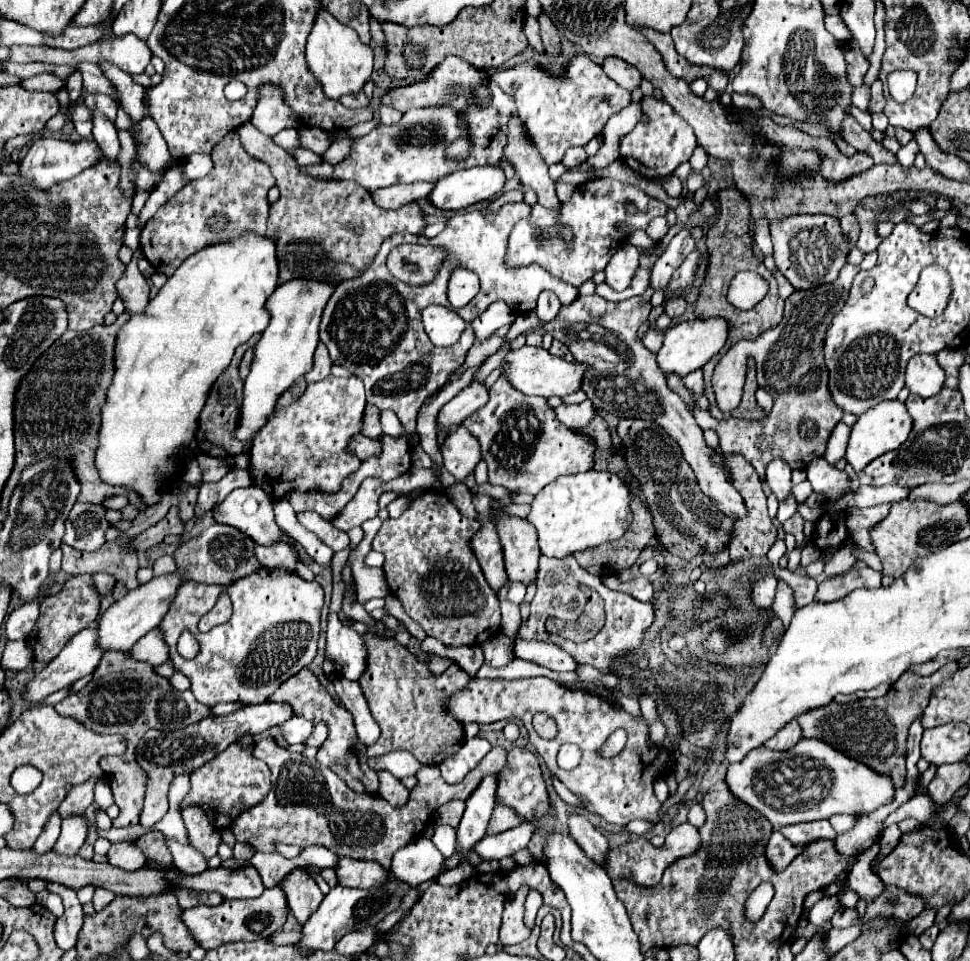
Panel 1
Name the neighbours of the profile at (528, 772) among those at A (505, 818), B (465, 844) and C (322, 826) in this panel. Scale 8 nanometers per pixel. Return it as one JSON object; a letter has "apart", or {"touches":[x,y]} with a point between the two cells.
{"A":{"touches":[511,808]},"B":{"touches":[497,787]},"C":{"touches":[505,764]}}

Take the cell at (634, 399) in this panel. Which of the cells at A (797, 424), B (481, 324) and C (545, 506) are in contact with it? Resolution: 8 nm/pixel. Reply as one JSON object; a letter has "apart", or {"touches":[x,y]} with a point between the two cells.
{"A":{"touches":[697,422]},"B":{"touches":[486,339]},"C":"apart"}

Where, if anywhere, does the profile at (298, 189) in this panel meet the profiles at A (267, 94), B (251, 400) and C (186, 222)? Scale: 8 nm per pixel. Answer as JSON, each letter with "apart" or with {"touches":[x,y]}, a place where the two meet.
{"A":{"touches":[259,130]},"B":{"touches":[307,279]},"C":{"touches":[256,158]}}

